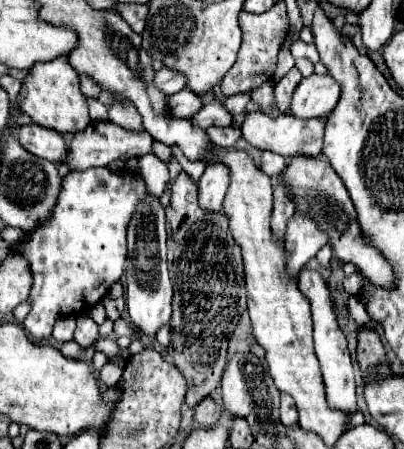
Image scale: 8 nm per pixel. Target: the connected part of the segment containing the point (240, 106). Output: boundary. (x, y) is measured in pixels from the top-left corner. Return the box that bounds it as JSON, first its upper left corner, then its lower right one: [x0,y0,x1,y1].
[224,93,250,115]

